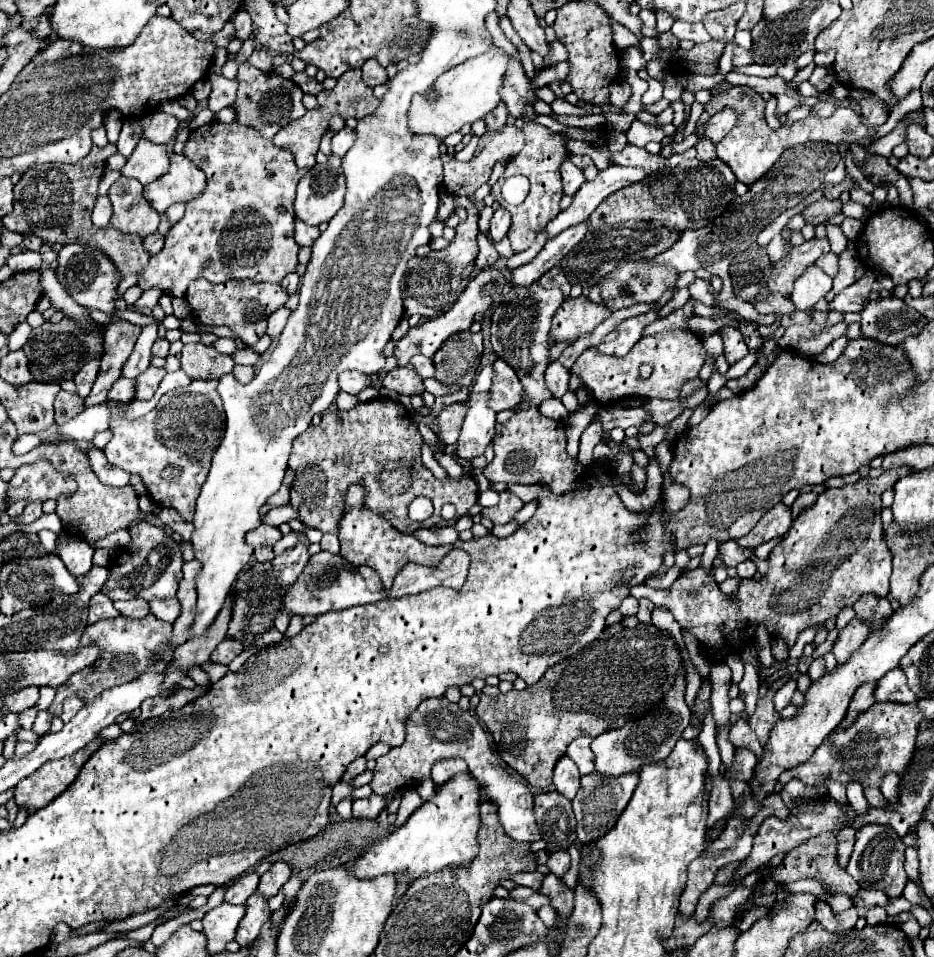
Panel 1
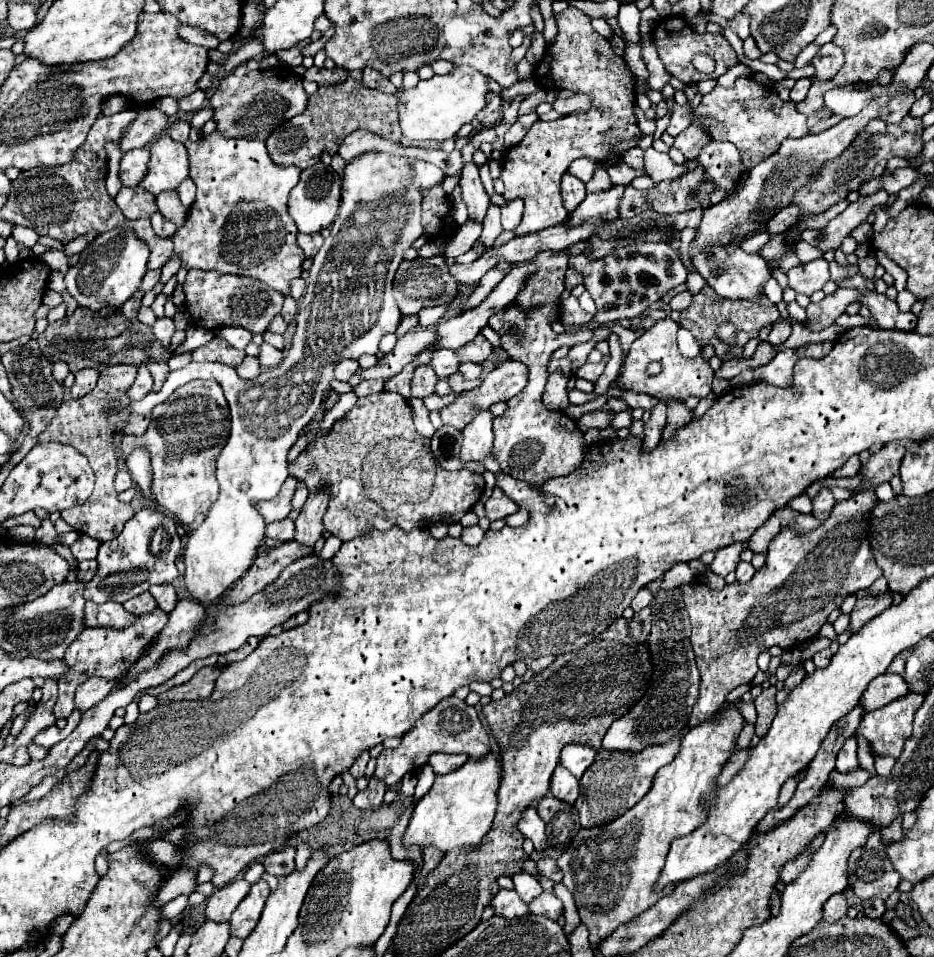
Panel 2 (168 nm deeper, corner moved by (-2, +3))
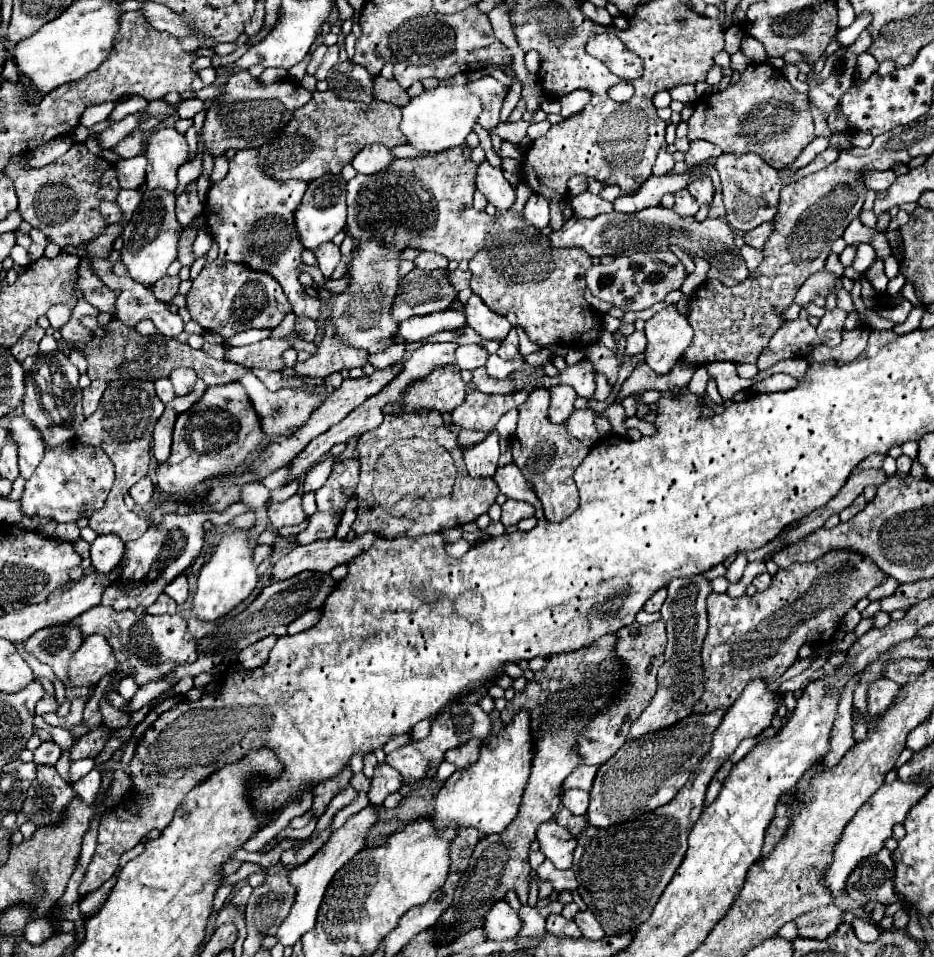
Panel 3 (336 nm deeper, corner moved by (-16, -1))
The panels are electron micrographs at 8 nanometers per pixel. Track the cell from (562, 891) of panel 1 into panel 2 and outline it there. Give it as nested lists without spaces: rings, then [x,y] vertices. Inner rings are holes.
[[[542,891],[532,903],[530,903],[530,913],[534,915],[544,915],[548,919],[558,919],[564,913],[562,901],[554,895],[554,891]]]

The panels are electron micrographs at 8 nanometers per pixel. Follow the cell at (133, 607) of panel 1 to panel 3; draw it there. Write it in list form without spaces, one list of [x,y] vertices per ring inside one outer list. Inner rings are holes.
[[[162,593],[160,597],[158,597],[158,601],[154,603],[154,605],[150,605],[148,609],[146,609],[148,613],[152,613],[152,615],[164,615],[164,613],[176,613],[176,603],[166,595],[166,593]]]

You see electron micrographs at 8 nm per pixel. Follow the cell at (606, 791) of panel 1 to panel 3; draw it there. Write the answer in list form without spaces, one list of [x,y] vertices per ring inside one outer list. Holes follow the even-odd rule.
[[[692,713],[676,723],[678,727],[672,727],[670,731],[648,733],[646,737],[626,741],[596,773],[590,791],[590,807],[586,813],[588,823],[592,827],[610,827],[670,803],[678,789],[688,781],[690,773],[694,773],[694,769],[700,765],[704,753],[708,753],[712,733],[720,725],[722,717],[724,713]]]

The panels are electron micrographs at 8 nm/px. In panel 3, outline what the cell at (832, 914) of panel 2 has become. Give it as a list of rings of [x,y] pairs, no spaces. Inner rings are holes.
[[[828,905],[828,907],[814,909],[812,913],[804,913],[804,917],[796,917],[794,923],[798,927],[798,937],[824,939],[836,931],[842,915],[844,913],[838,907]]]

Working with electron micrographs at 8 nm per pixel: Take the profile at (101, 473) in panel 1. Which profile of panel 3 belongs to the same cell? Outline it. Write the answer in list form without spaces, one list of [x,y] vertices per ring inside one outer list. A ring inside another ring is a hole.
[[[150,477],[140,479],[140,481],[130,489],[130,495],[132,495],[132,499],[136,501],[136,505],[146,505],[146,503],[152,499],[152,495],[154,495],[154,483],[152,483],[152,479],[150,479]]]

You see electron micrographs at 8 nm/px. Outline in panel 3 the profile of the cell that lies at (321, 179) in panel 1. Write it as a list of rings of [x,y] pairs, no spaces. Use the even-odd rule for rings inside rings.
[[[324,175],[316,181],[310,181],[300,205],[296,207],[294,221],[300,241],[306,249],[314,251],[320,243],[332,241],[332,237],[346,225],[346,181],[340,175]]]

